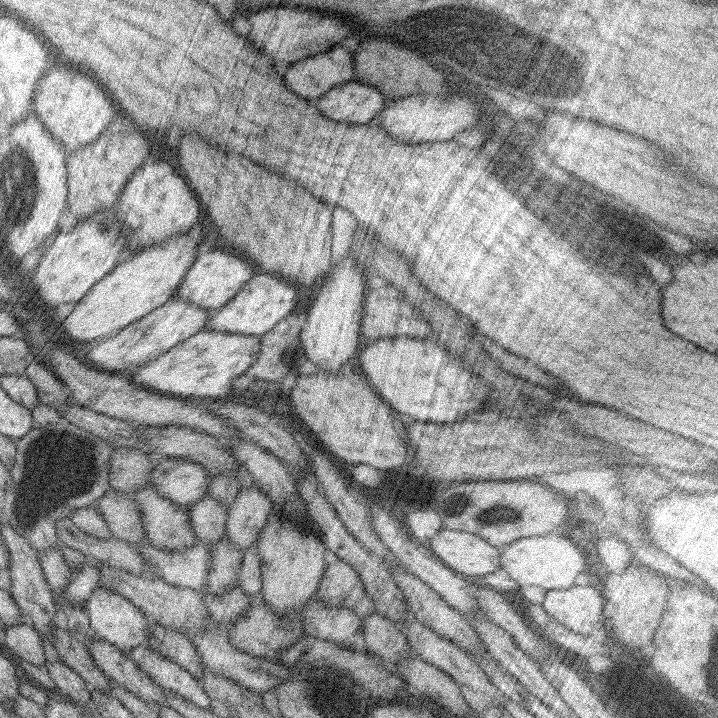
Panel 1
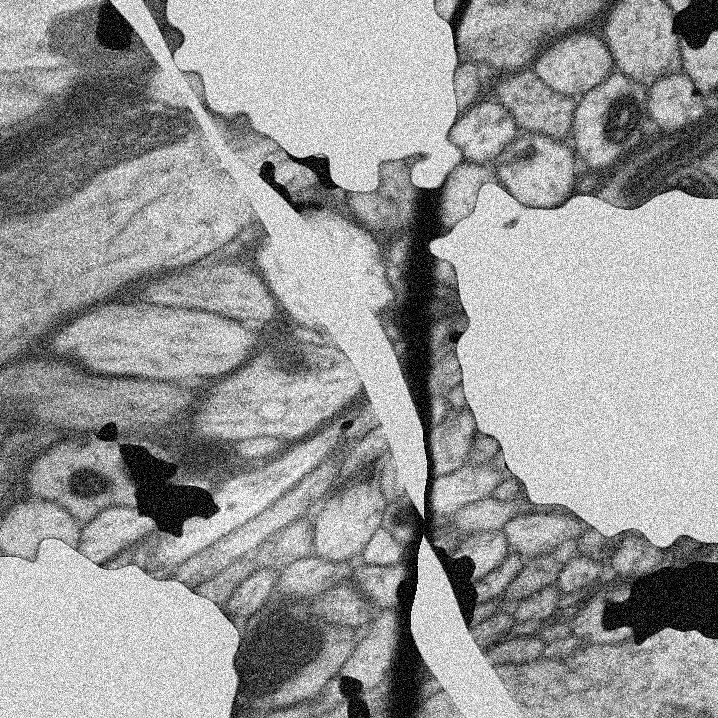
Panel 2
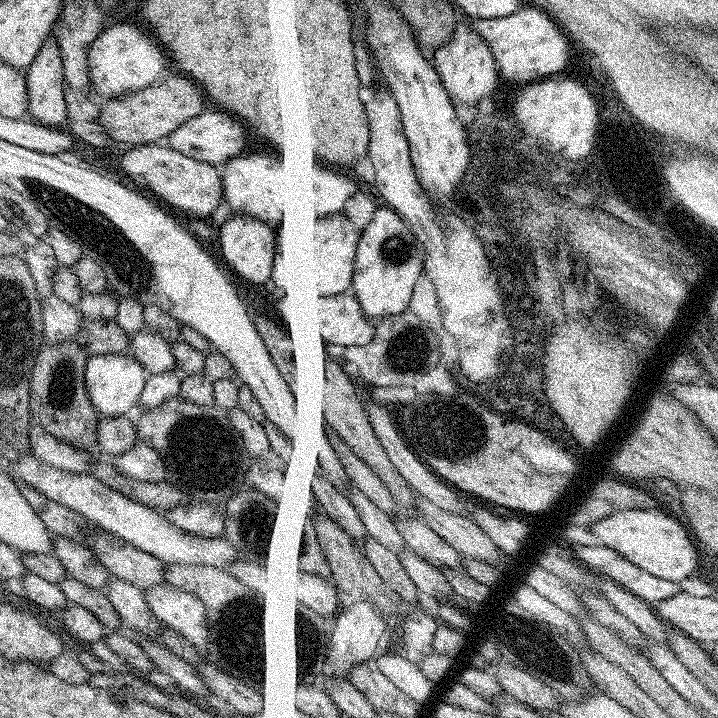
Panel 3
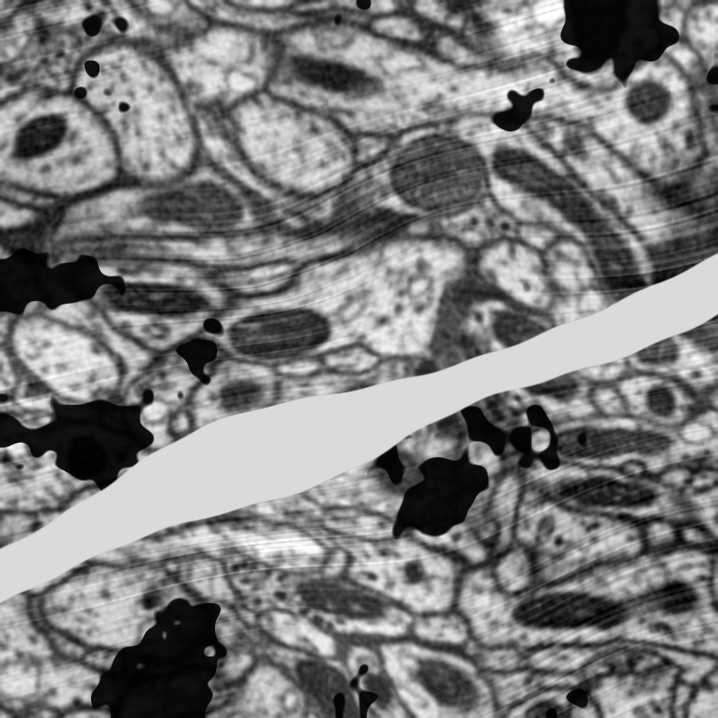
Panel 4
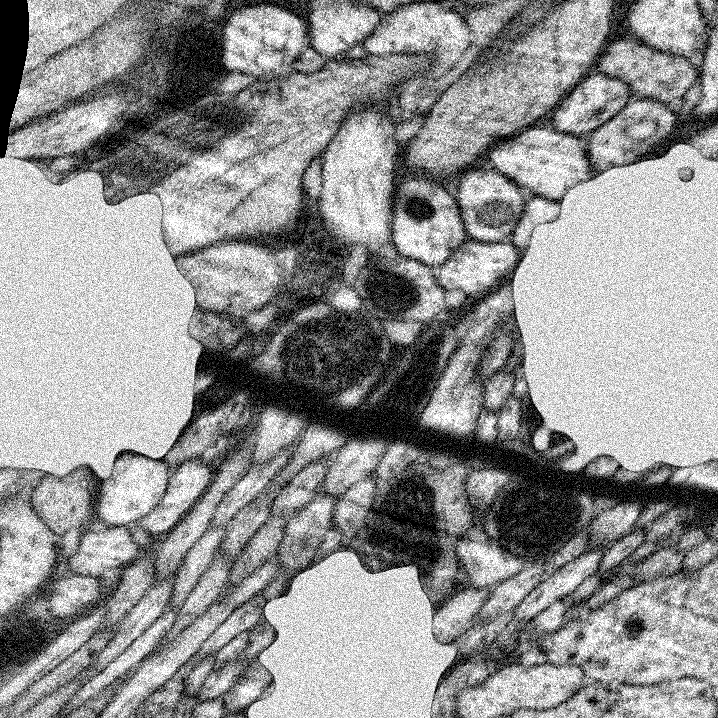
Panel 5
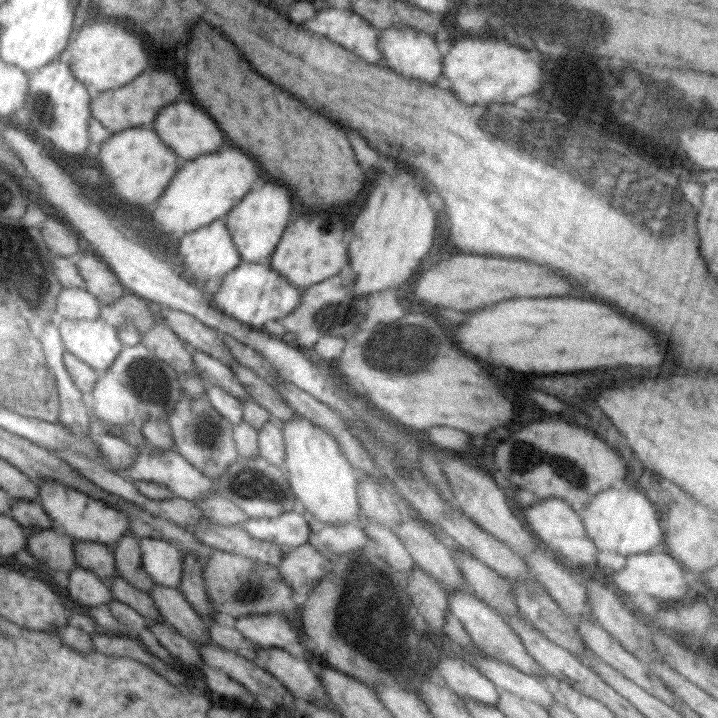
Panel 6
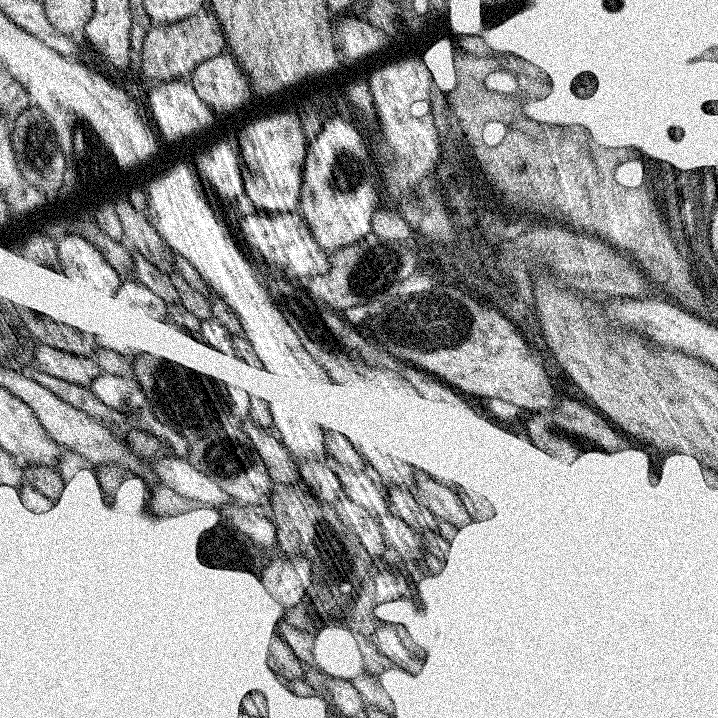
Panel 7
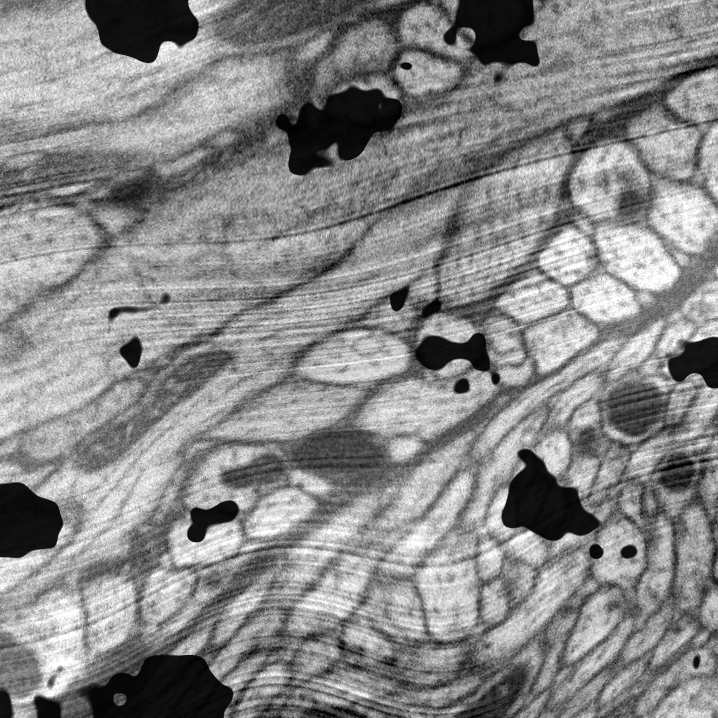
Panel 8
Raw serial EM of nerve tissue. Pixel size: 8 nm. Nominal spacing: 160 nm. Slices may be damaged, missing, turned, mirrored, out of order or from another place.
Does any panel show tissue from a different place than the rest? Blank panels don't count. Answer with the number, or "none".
4

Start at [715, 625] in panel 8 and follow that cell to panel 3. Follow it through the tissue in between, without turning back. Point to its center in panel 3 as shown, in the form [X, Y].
[1, 561]

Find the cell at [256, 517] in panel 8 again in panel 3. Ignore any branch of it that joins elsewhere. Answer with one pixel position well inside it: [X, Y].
[605, 560]

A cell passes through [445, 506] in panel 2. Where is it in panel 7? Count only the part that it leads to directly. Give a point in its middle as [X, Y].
[80, 397]

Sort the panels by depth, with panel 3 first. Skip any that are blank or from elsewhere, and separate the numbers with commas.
3, 7, 5, 6, 2, 1, 8

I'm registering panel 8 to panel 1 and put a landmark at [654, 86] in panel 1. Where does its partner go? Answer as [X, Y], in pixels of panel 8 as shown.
[99, 54]

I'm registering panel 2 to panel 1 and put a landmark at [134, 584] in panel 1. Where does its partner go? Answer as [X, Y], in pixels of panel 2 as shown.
[462, 522]

